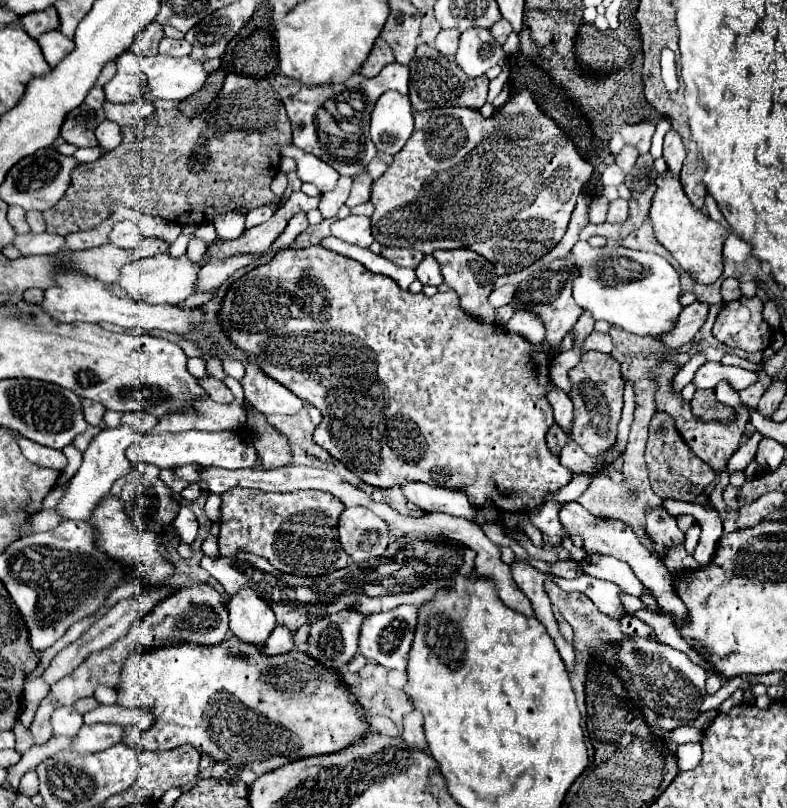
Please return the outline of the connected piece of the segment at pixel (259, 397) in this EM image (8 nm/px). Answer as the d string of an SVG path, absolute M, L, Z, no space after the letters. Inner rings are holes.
M248 357L246 375L242 377L242 389L244 389L244 399L262 411L264 415L272 413L282 413L282 415L294 415L302 409L304 401L298 399L290 389L268 377L258 365L254 357Z

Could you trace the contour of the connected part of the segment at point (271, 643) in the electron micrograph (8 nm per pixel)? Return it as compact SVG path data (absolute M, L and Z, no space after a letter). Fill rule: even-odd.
M278 625L264 644L263 653L265 655L288 653L288 651L294 647L294 645L292 645L292 635L294 635L294 633L288 633L286 627L282 629L282 627Z

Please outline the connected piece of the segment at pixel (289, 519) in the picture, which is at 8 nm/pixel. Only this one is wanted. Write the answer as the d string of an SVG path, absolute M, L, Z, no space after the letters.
M230 489L222 495L222 525L220 525L220 553L224 557L234 557L236 551L246 551L252 555L260 555L270 561L274 569L282 573L296 573L306 577L318 577L324 573L332 573L336 569L344 569L350 565L348 553L344 553L338 537L336 525L338 517L344 511L340 499L332 493L324 491L292 491L292 493L262 493L256 489Z

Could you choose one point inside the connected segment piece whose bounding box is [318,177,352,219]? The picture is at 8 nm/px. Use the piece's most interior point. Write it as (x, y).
(330, 202)

